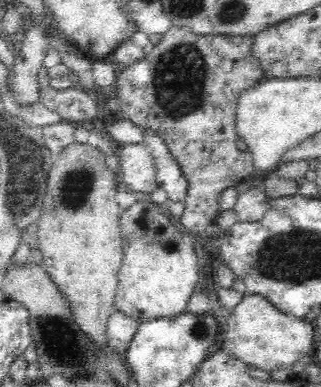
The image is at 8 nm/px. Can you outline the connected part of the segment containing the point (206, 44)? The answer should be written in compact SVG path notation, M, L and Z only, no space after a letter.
M171 26L150 55L121 71L112 91L126 119L157 132L181 166L188 179L188 191L179 220L195 237L204 237L206 227L216 221L221 212L217 197L225 189L236 187L243 181L254 182L251 153L240 151L235 144L238 99L247 89L265 79L262 63L252 56L253 39L253 35L195 35L189 31L189 26Z

